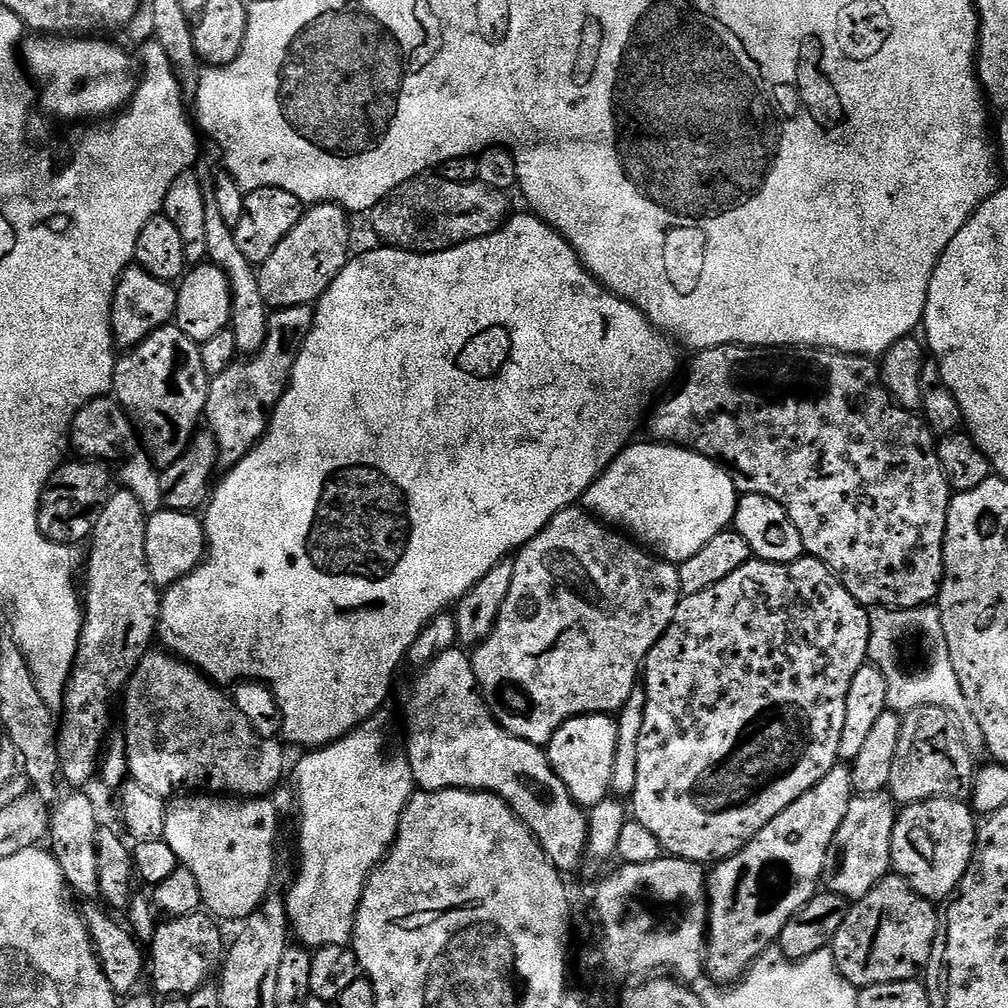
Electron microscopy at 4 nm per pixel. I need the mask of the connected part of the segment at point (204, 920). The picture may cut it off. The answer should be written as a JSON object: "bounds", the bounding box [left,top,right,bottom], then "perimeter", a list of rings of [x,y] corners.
{"bounds":[150,911,222,998],"perimeter":[[[203,911],[182,918],[168,918],[155,925],[151,933],[152,956],[150,952],[150,980],[155,991],[164,998],[187,998],[194,990],[209,983],[208,976],[217,971],[222,960],[220,932],[215,928],[213,917]]]}

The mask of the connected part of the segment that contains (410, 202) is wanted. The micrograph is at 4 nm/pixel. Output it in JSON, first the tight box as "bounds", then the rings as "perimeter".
{"bounds":[370,174,510,252],"perimeter":[[[438,174],[415,176],[410,182],[395,188],[382,202],[372,208],[370,219],[376,231],[377,241],[393,248],[401,248],[403,252],[445,252],[459,244],[465,244],[478,238],[486,238],[494,234],[504,225],[510,215],[509,197],[503,192],[487,188],[485,184],[463,184],[462,182],[446,182]]]}

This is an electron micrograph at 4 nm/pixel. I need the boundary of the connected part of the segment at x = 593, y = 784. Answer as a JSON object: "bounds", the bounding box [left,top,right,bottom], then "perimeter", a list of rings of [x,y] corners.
{"bounds":[546,714,618,810],"perimeter":[[[608,714],[575,716],[573,720],[567,720],[546,745],[550,766],[556,771],[558,778],[562,780],[566,790],[572,795],[572,801],[585,810],[593,808],[598,802],[609,799],[612,790],[610,774],[614,774],[614,754],[617,750],[618,726],[616,720]]]}

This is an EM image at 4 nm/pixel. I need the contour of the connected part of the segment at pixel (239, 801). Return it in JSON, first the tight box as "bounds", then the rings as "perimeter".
{"bounds":[163,794,276,922],"perimeter":[[[184,794],[167,805],[163,840],[170,850],[174,850],[177,861],[197,879],[203,907],[213,917],[242,922],[257,911],[273,891],[272,879],[276,876],[276,808],[270,801],[268,798],[229,798],[219,794]]]}

